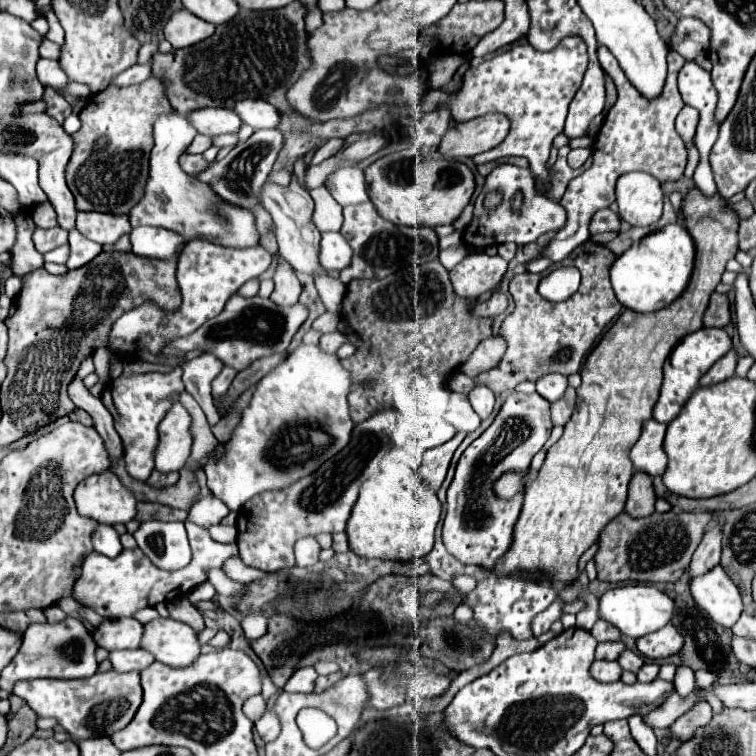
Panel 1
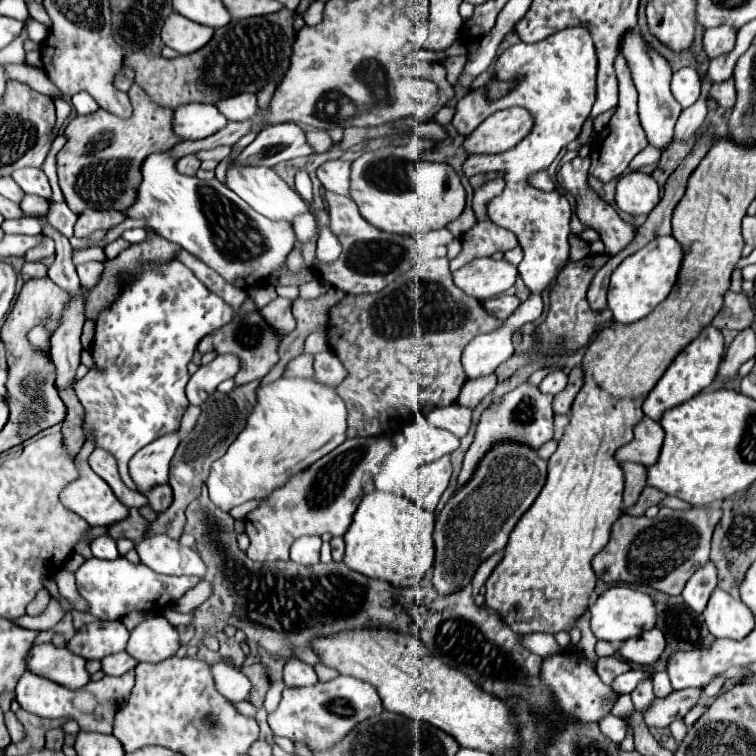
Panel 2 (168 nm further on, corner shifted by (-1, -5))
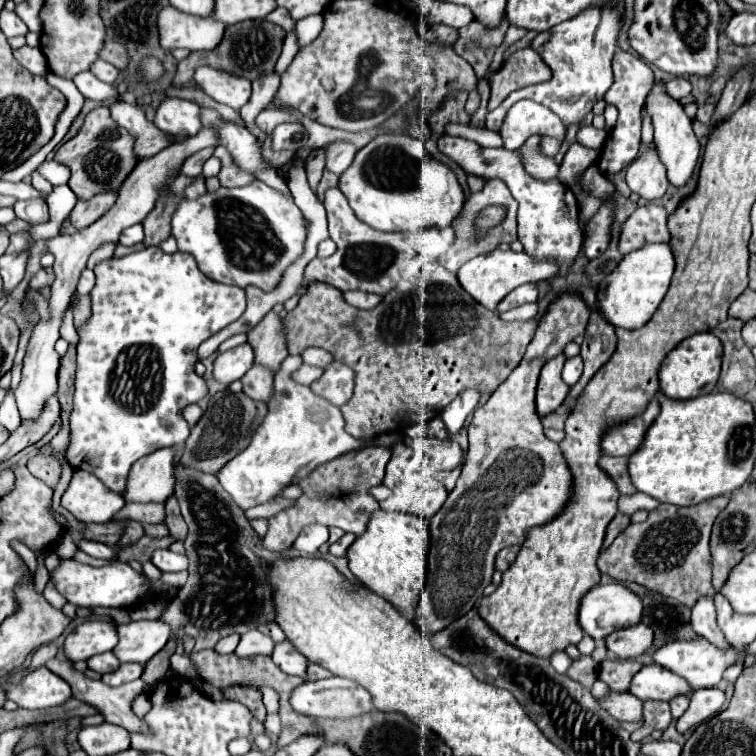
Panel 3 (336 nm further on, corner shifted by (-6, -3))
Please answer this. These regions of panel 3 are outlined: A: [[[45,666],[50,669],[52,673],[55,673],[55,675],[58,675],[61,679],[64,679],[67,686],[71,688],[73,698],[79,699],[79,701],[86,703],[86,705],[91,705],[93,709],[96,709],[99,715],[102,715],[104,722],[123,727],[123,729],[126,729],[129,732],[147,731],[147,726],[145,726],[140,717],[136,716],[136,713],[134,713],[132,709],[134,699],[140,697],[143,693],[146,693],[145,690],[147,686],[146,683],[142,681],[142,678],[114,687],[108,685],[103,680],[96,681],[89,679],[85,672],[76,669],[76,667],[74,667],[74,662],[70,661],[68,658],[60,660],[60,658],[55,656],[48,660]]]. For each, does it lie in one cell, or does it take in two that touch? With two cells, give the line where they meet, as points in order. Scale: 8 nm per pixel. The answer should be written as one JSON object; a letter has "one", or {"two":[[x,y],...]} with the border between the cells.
{"A":"one"}

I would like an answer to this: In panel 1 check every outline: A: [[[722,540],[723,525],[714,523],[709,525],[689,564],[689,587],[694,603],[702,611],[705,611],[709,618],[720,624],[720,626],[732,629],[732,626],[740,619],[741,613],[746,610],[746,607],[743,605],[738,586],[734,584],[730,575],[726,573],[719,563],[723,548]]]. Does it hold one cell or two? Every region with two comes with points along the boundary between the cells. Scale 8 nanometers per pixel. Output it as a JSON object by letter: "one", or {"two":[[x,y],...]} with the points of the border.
{"A":{"two":[[718,564],[698,575],[690,577]]}}

